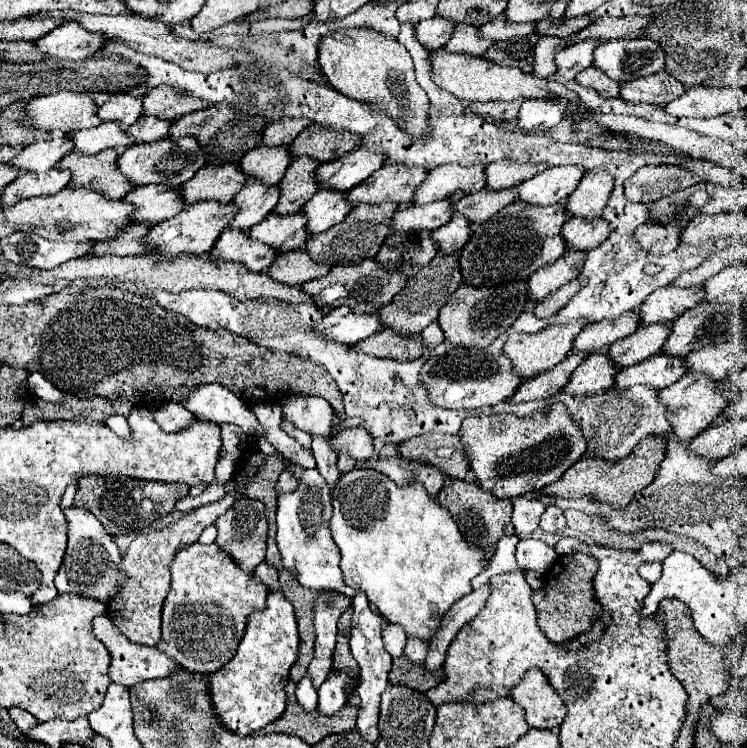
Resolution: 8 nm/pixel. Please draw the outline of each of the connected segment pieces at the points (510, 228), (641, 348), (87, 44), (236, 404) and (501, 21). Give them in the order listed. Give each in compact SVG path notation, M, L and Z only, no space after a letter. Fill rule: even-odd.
M514 200L484 224L472 226L472 240L464 246L460 266L464 282L502 284L516 278L528 278L536 268L558 260L566 250L562 226L568 220L566 202L552 206L534 206L524 200Z
M650 324L650 326L640 326L634 334L618 340L616 344L610 346L608 356L616 362L618 368L634 366L648 356L656 354L662 350L666 338L672 332L672 324Z
M72 20L52 30L48 36L36 40L36 44L40 50L46 52L46 56L86 60L104 48L106 36L100 32L88 32L78 22Z
M220 384L194 386L180 404L190 410L198 420L210 420L216 424L232 422L244 430L244 434L264 436L264 428L254 418L254 412L244 402Z
M500 14L494 22L488 22L484 26L480 26L482 36L500 42L500 40L510 40L510 38L518 38L518 36L530 36L536 32L536 24L534 22L526 22L526 24L518 24L518 22L508 22L504 14Z

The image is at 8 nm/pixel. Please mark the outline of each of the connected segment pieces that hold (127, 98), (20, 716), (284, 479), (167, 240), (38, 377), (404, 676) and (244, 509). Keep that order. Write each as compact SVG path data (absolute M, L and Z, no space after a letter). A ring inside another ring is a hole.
M144 92L114 96L114 100L108 100L106 104L100 106L98 114L104 122L120 120L126 126L132 126L142 116L142 98L144 98Z
M8 708L8 714L10 714L10 718L14 720L14 724L16 724L22 732L28 732L28 730L32 730L32 728L36 726L34 716L32 716L30 712L26 712L24 708Z
M284 470L278 478L278 484L276 484L276 490L278 494L284 494L284 492L292 492L298 484L298 478L294 478L294 474L290 470Z
M216 200L196 202L196 204L188 206L184 212L180 212L178 216L156 224L148 232L148 236L146 236L148 246L158 246L156 250L150 250L150 254L164 254L164 256L176 256L176 254L182 254L182 252L196 254L196 256L206 254L206 252L212 250L214 242L224 232L224 228L232 222L236 212L238 212L238 206L234 202L230 202L230 204L220 204Z
M32 372L28 376L28 388L30 388L30 392L34 392L36 396L40 396L46 402L60 402L62 400L62 392L58 388L54 388L40 372Z
M406 656L394 658L392 660L392 670L390 670L390 682L392 684L404 684L414 690L430 690L438 686L444 680L444 670L438 668L430 672L424 662L410 662Z
M244 496L244 498L236 500L236 504L232 504L232 508L216 520L216 528L218 528L216 544L220 544L220 548L230 552L230 556L236 560L236 564L244 572L252 574L254 568L264 560L264 554L266 554L268 520L266 520L266 514L264 514L264 504Z

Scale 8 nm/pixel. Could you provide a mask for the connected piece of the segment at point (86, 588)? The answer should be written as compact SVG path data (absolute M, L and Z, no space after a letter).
M72 504L64 508L64 516L68 522L68 548L60 570L56 572L56 588L60 594L80 594L94 600L104 600L106 604L108 598L112 598L112 592L116 592L116 584L124 580L124 576L116 572L116 564L122 560L122 554L114 538L104 530L90 510Z

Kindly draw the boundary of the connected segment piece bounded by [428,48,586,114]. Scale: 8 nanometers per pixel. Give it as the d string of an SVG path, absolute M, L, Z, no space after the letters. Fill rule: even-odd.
M444 48L430 52L428 60L430 60L430 66L432 66L432 80L442 90L448 90L450 94L454 94L458 100L488 102L488 100L516 100L518 96L524 96L524 98L528 98L528 96L568 96L568 102L572 106L572 114L586 112L586 108L578 106L578 96L572 90L568 90L566 86L562 86L556 80L526 74L520 68L494 64L494 62L484 60L482 56L446 52Z

